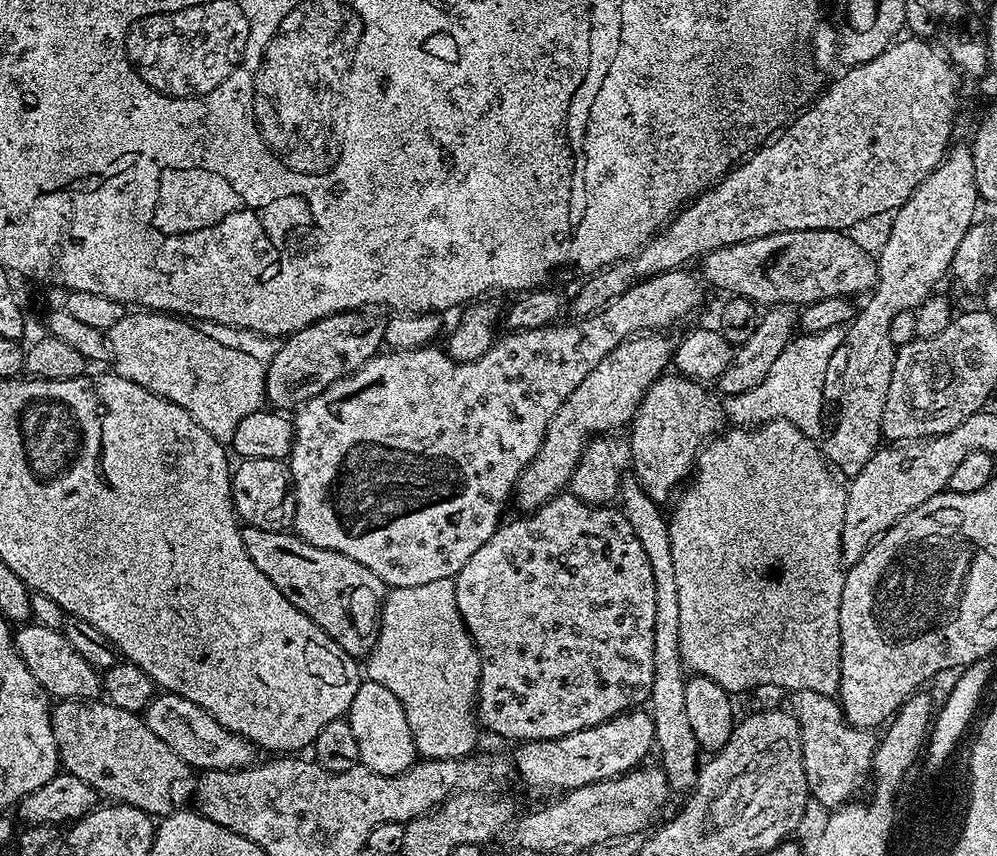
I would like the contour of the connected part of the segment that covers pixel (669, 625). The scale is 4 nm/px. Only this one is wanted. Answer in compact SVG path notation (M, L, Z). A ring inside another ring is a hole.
M631 474L621 479L618 504L626 522L630 522L630 530L634 530L634 538L642 542L642 550L646 550L650 571L654 574L654 682L646 697L646 704L652 714L658 752L660 748L658 764L664 769L669 789L673 793L687 794L696 785L702 749L695 740L694 730L690 728L683 701L686 669L678 642L678 585L674 579L674 554L670 554L668 520L665 513L664 516L660 513L661 505L646 494L646 490Z

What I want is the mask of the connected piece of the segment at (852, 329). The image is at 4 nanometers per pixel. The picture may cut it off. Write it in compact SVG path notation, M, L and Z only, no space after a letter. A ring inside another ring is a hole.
M959 142L953 143L949 147L948 151L944 154L943 162L936 167L920 183L914 190L914 194L910 194L910 198L901 206L896 209L894 215L891 217L892 229L888 232L888 237L884 240L884 245L880 248L880 256L875 257L876 261L876 277L874 283L876 283L876 289L872 292L872 297L864 304L864 309L857 311L853 315L850 323L846 328L846 343L842 349L842 356L844 355L844 373L840 376L840 397L836 400L836 429L828 436L828 441L823 441L822 451L824 453L825 460L837 473L843 474L845 472L848 478L854 477L858 474L858 470L862 470L862 466L866 466L868 459L875 454L877 448L882 444L882 410L886 407L886 393L890 391L890 374L894 370L894 358L896 357L897 345L890 342L890 322L894 322L894 314L900 314L902 310L915 310L928 296L933 295L937 291L936 283L939 282L943 276L949 275L952 259L954 254L958 250L959 244L962 242L962 238L966 238L966 230L970 230L973 224L977 223L978 216L976 216L976 204L981 203L980 195L976 189L976 183L974 182L974 158L972 157L971 147L967 143L959 144Z

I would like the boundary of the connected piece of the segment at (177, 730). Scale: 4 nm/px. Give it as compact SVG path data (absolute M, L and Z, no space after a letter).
M157 695L143 709L142 718L146 726L150 726L150 730L154 730L154 734L158 734L158 738L162 738L162 742L166 742L166 746L170 746L170 750L174 750L174 754L178 754L194 770L237 772L240 768L253 767L257 759L258 752L251 740L224 728L222 722L202 710L202 706L181 696Z

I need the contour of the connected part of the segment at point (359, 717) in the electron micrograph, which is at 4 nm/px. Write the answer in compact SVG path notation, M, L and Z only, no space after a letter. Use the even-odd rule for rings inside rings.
M365 679L360 683L346 719L354 730L354 738L358 738L359 763L363 767L394 777L409 771L417 763L416 743L414 734L410 734L410 722L406 722L406 710L402 710L402 702L398 702L394 693L380 680Z

